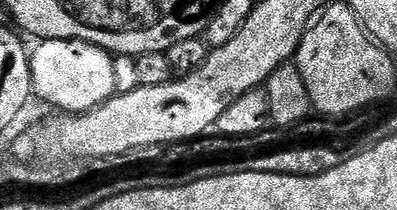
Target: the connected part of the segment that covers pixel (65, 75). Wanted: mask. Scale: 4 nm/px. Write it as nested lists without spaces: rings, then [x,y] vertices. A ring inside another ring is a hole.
[[[40,40],[37,48],[31,49],[28,57],[30,66],[30,78],[35,99],[45,100],[56,108],[61,108],[64,114],[79,114],[81,112],[93,112],[98,106],[117,95],[114,86],[114,62],[113,53],[105,48],[94,46],[85,40]]]

